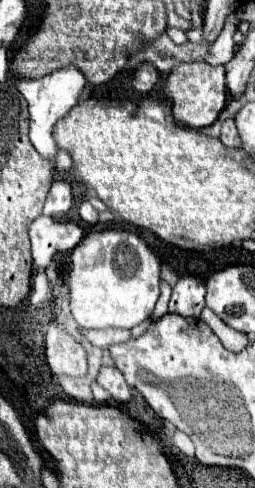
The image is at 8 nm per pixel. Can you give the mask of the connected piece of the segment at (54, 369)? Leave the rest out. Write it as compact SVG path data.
M54 322L46 334L46 364L52 376L84 376L88 354L84 346L60 324Z

